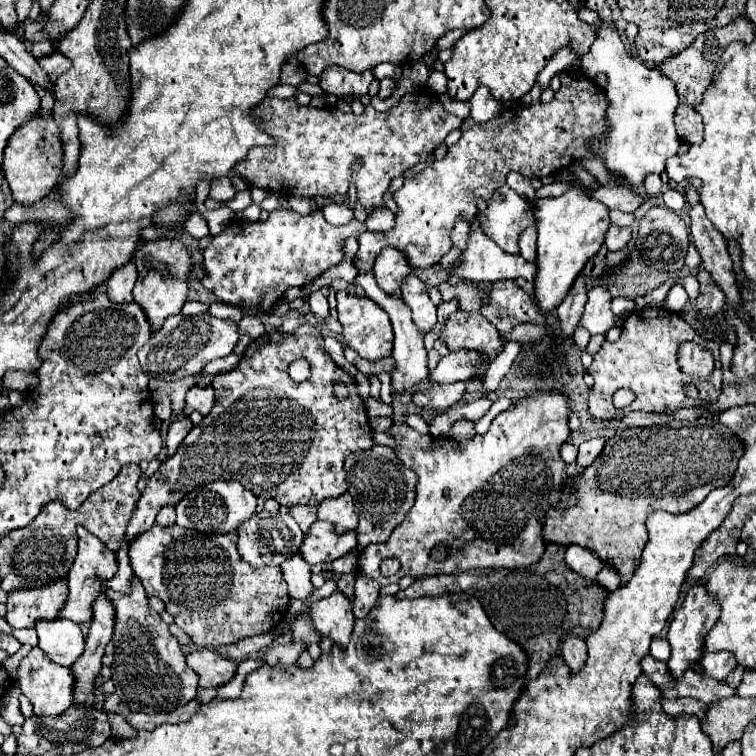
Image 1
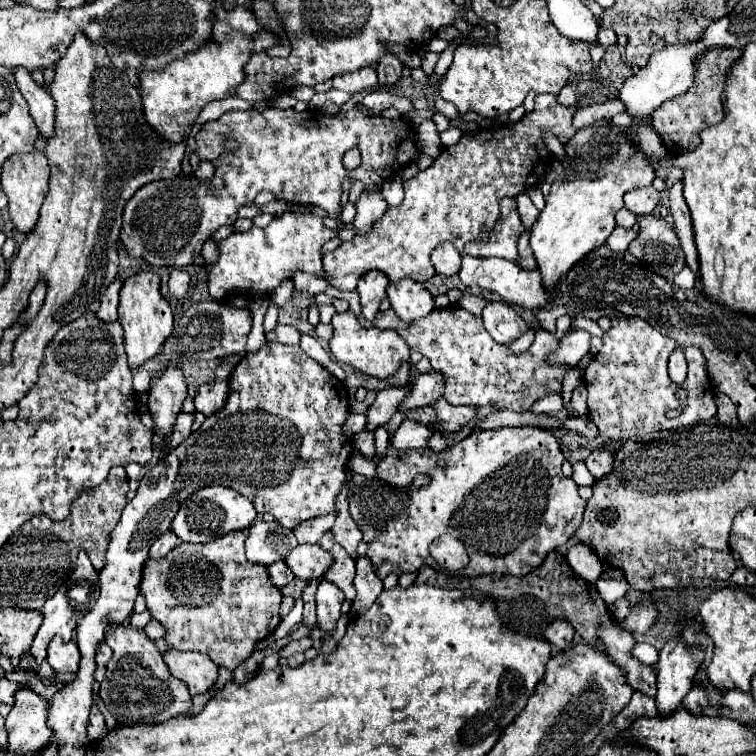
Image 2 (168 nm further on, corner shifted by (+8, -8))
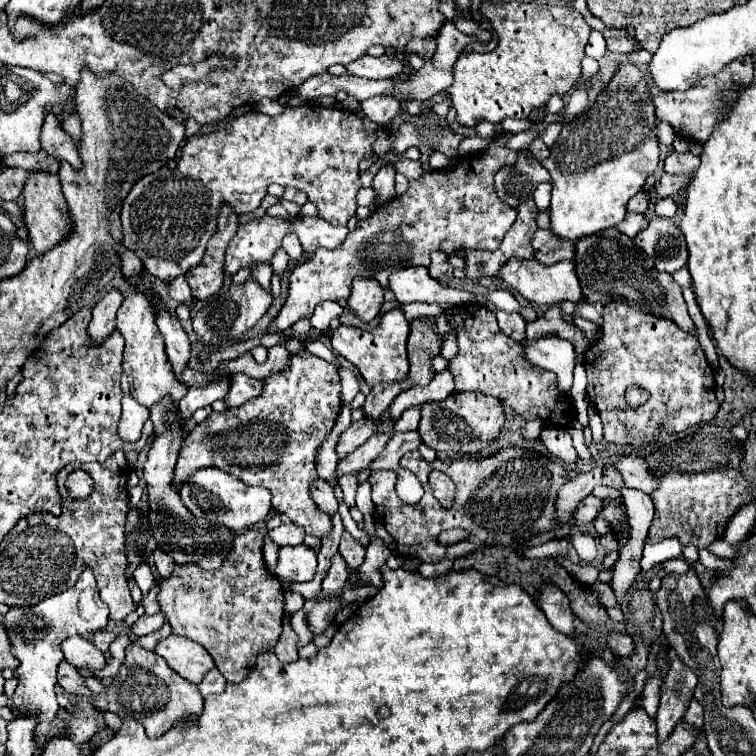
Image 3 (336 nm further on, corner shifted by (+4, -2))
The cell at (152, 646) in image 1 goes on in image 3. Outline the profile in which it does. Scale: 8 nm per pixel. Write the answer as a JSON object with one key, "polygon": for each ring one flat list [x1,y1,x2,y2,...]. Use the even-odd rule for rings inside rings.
{"polygon":[[138,645,126,649,126,659,108,687,108,693,96,697,102,711,112,711,122,719,136,719,146,727,146,735,156,739,172,729,176,723,190,719,196,723,202,713,202,695,196,685,182,679,172,667,152,651,144,651]]}

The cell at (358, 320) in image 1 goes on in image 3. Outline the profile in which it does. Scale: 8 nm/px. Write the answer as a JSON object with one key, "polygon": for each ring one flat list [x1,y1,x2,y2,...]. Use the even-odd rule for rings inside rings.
{"polygon":[[392,309,388,311,380,325,374,327,372,331,362,331,358,327,348,327,348,325,340,325,330,341,332,341,332,349,346,357,362,375,362,379,374,387,382,381,402,381,408,375,408,357,406,357,406,339,410,333,410,325,404,317,404,313,400,309]]}

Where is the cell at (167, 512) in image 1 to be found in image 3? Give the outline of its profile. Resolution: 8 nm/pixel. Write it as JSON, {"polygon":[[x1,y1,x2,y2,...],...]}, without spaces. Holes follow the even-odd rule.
{"polygon":[[160,547,154,549,152,553,152,559,154,559,154,565,156,565,156,573,158,573,158,579,168,579,174,571,174,561,170,555,166,555]]}

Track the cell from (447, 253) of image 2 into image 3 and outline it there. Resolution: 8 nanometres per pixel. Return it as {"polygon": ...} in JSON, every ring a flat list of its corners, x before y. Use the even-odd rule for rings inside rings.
{"polygon":[[436,251,436,253,432,253,430,257,432,257,432,263,430,263,430,267,428,267,430,277,436,279,438,283,448,283,448,281,452,279,452,271,454,271,454,267,448,263,446,253]]}

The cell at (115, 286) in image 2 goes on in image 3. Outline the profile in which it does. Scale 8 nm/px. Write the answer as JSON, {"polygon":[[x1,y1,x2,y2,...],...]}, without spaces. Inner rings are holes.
{"polygon":[[108,291,106,297,92,309,92,321,88,323,90,345,100,345,116,327,116,311,122,305,118,291]]}

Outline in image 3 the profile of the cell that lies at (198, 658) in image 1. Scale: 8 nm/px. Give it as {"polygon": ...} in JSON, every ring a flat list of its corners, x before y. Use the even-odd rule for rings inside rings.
{"polygon":[[170,635,166,639,160,639,154,653,164,657,166,663,172,665,172,669,180,677,194,685,198,685,200,679,204,679,208,669,214,669,214,661,208,655,208,651,204,651,204,647,186,637]]}

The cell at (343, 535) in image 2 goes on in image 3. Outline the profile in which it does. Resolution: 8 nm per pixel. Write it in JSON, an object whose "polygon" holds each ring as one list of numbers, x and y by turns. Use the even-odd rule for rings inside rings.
{"polygon":[[344,531,344,535,342,535,340,553,346,559,346,565,350,569,358,569,362,565,362,561,364,561,364,547,348,531]]}

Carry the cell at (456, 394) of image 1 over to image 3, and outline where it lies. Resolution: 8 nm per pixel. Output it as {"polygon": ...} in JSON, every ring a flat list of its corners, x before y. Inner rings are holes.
{"polygon":[[480,391,470,393,452,393,442,403,426,403,422,405,422,421,418,427,418,433,422,441,432,447,436,453,446,455,480,455,488,449,490,441,496,441,502,425,504,425,504,409,502,401,490,395,484,395]]}

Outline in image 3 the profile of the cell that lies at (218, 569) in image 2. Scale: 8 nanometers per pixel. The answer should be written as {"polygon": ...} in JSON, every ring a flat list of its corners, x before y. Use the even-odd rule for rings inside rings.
{"polygon":[[248,529,242,535,236,535,232,543,232,551,224,565,216,571,200,571,196,565,180,565,174,569,172,577,160,581,158,603,168,623,172,625,174,635,188,637,200,643,216,663,216,669,222,671,228,683,240,683,256,663,256,657,262,651,270,651,276,647,282,635,282,617,284,617,284,589,282,583,266,569,262,557,262,539,264,533,258,529]]}

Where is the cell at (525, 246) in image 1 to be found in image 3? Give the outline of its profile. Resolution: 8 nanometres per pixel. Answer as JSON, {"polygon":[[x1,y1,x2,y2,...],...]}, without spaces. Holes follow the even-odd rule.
{"polygon":[[538,229,534,235,534,251,536,251,536,261,542,265,552,265,564,259,574,259,576,245,566,239,558,239,550,229]]}

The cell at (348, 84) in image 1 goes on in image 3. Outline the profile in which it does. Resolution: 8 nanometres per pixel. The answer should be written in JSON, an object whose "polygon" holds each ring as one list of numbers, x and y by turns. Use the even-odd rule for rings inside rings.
{"polygon":[[382,55,382,57,360,57,348,65,348,73,364,79,392,79,406,71,402,59]]}

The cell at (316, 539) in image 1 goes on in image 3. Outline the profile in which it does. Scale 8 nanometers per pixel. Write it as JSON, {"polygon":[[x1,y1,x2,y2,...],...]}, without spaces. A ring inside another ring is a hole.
{"polygon":[[300,543,294,547,280,547,278,551,278,565,274,575,278,579,288,579,292,583,310,581,316,573,316,553]]}

